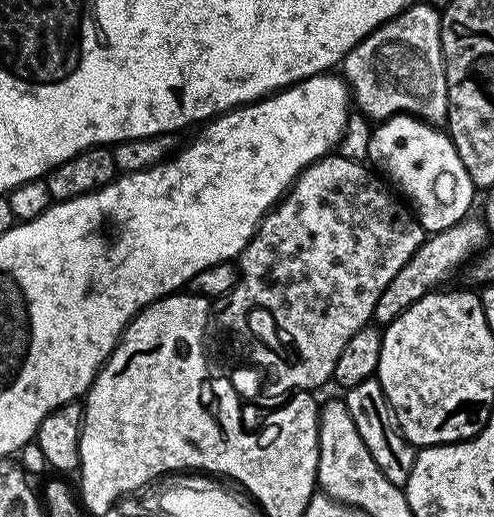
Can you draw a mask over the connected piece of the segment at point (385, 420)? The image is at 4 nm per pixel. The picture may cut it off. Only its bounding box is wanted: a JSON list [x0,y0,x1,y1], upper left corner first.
[344,378,416,488]

